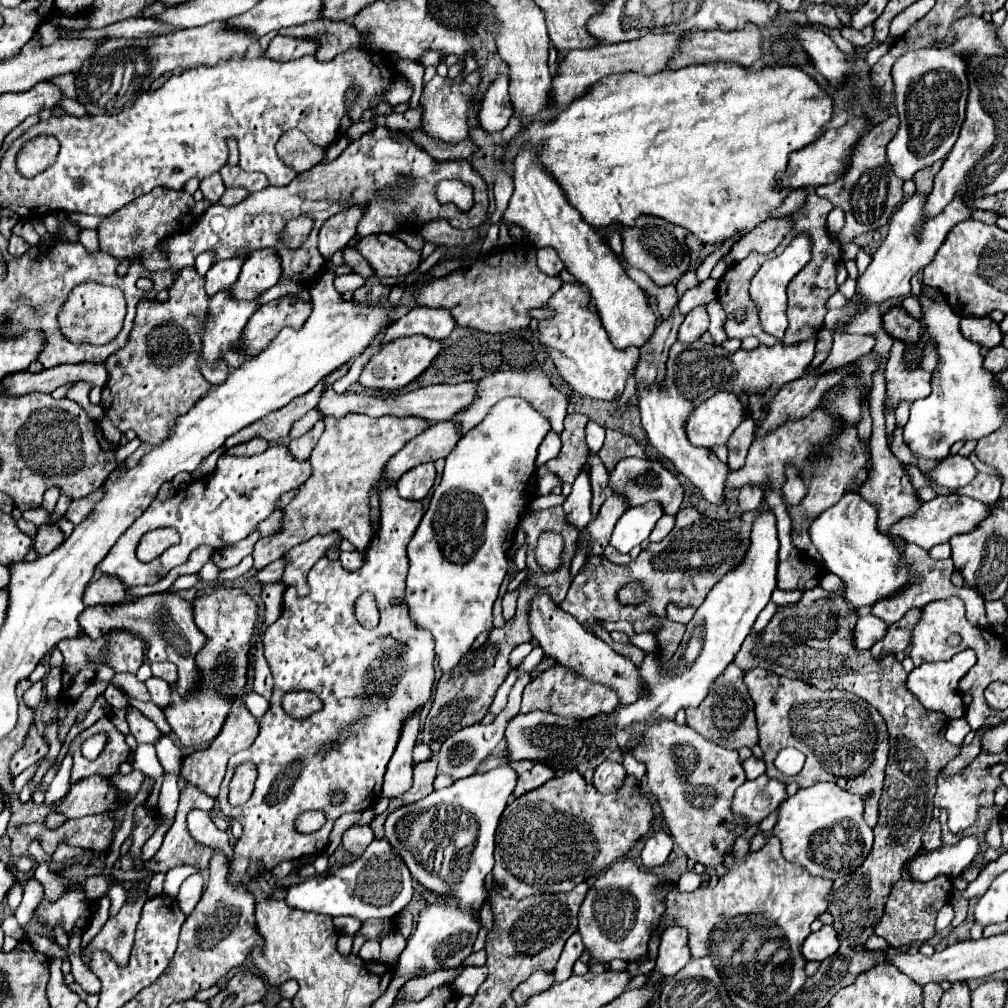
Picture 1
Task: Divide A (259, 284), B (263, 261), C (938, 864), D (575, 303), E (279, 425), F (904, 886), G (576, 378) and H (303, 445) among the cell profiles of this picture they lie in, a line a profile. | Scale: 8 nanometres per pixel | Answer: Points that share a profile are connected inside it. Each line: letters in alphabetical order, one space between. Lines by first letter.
A B
C
D G
E
F
H

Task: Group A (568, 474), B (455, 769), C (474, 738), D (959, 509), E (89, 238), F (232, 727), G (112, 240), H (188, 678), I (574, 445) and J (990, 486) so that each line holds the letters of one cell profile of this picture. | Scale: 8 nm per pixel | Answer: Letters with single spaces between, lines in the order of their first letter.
A I
B C
D
E
F
G
H
J

